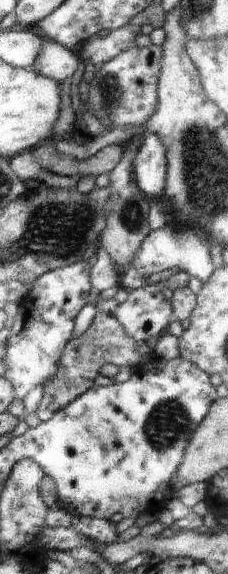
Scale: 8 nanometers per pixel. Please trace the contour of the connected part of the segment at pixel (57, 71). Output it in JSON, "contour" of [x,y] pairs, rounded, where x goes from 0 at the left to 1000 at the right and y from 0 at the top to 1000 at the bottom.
{"contour":[[[193,66],[171,98],[154,101],[145,115],[127,115],[127,122],[276,146],[276,139],[294,139],[303,132],[329,129],[338,115],[351,111],[333,89],[285,84],[241,70]]]}

